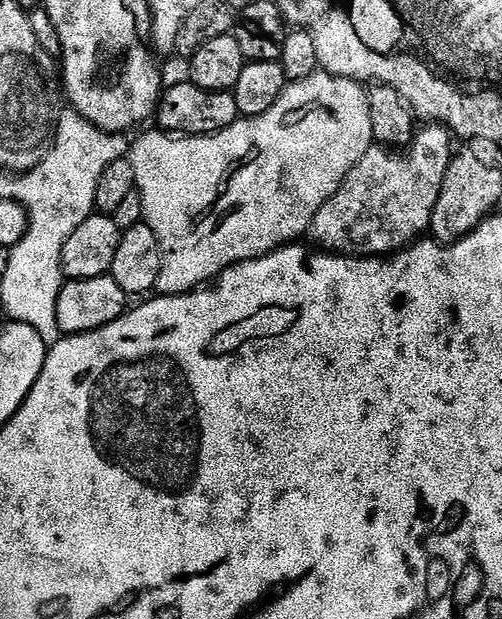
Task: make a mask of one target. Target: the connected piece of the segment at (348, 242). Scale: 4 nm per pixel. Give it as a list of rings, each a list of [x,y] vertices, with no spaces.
[[[429,123],[415,133],[406,150],[374,146],[350,170],[343,186],[318,210],[310,229],[323,251],[341,256],[386,256],[407,248],[431,229],[434,206],[442,194],[442,182],[454,155],[453,137],[442,124]]]

